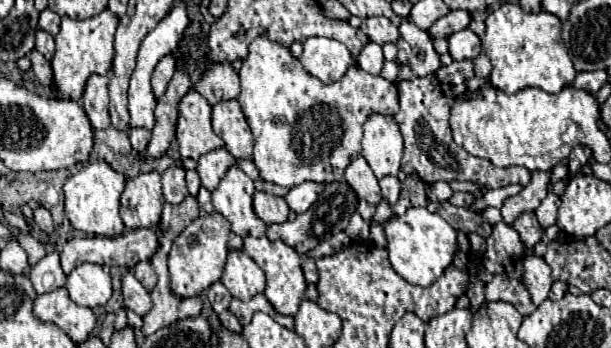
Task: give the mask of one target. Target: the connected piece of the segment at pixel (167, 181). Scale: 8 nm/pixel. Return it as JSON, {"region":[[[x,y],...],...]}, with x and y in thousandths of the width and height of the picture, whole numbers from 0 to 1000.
{"region":[[[275,480],[268,497],[265,497],[265,549],[268,549],[268,572],[275,583],[295,583],[308,543],[304,543],[304,520],[301,520],[301,480]]]}

